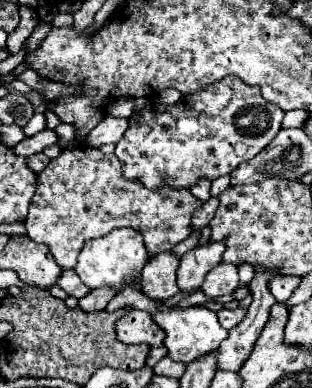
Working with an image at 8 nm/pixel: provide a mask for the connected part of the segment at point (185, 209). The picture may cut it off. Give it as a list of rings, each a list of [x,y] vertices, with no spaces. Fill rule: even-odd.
[[[72,147],[72,149],[64,149],[56,159],[52,159],[44,167],[44,171],[38,173],[36,195],[30,203],[30,211],[28,211],[24,225],[28,229],[28,235],[36,243],[44,243],[50,249],[50,253],[54,255],[56,263],[62,269],[72,269],[76,265],[76,259],[78,259],[78,253],[80,253],[84,241],[102,237],[102,235],[110,233],[112,229],[120,229],[120,227],[132,227],[132,229],[140,231],[150,255],[170,251],[176,243],[184,241],[190,235],[190,219],[192,219],[192,213],[200,205],[202,205],[202,201],[192,197],[192,193],[188,189],[160,187],[158,191],[150,191],[150,189],[142,187],[140,183],[126,181],[122,177],[122,163],[116,159],[114,153],[106,155],[94,147]]]

